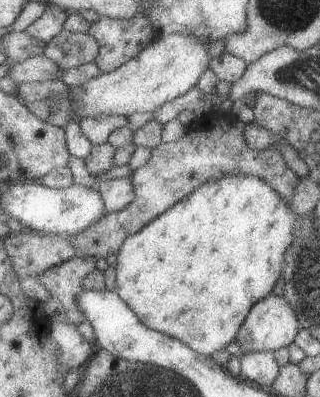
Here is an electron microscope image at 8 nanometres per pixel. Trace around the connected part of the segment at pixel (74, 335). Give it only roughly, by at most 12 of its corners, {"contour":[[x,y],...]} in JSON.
{"contour":[[52,323],[66,371],[90,361],[97,345],[77,324]]}

